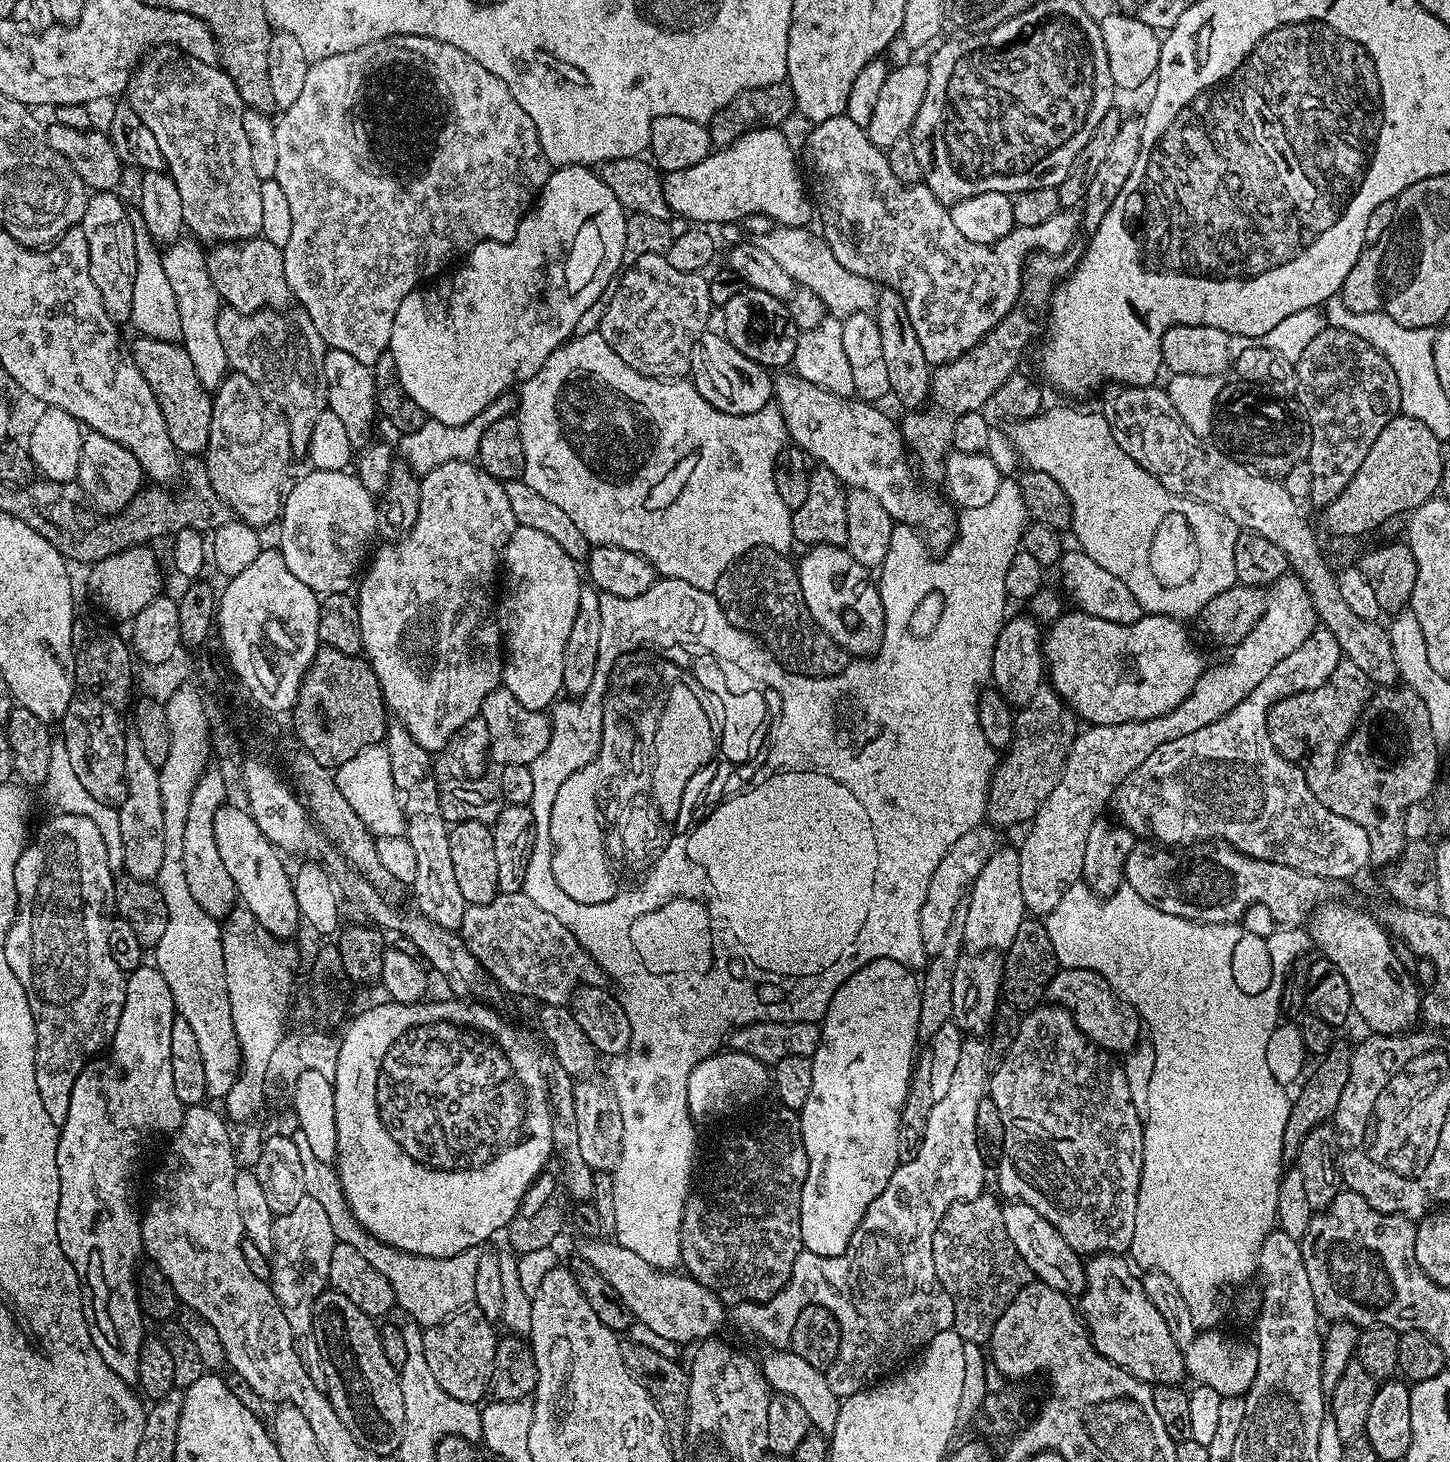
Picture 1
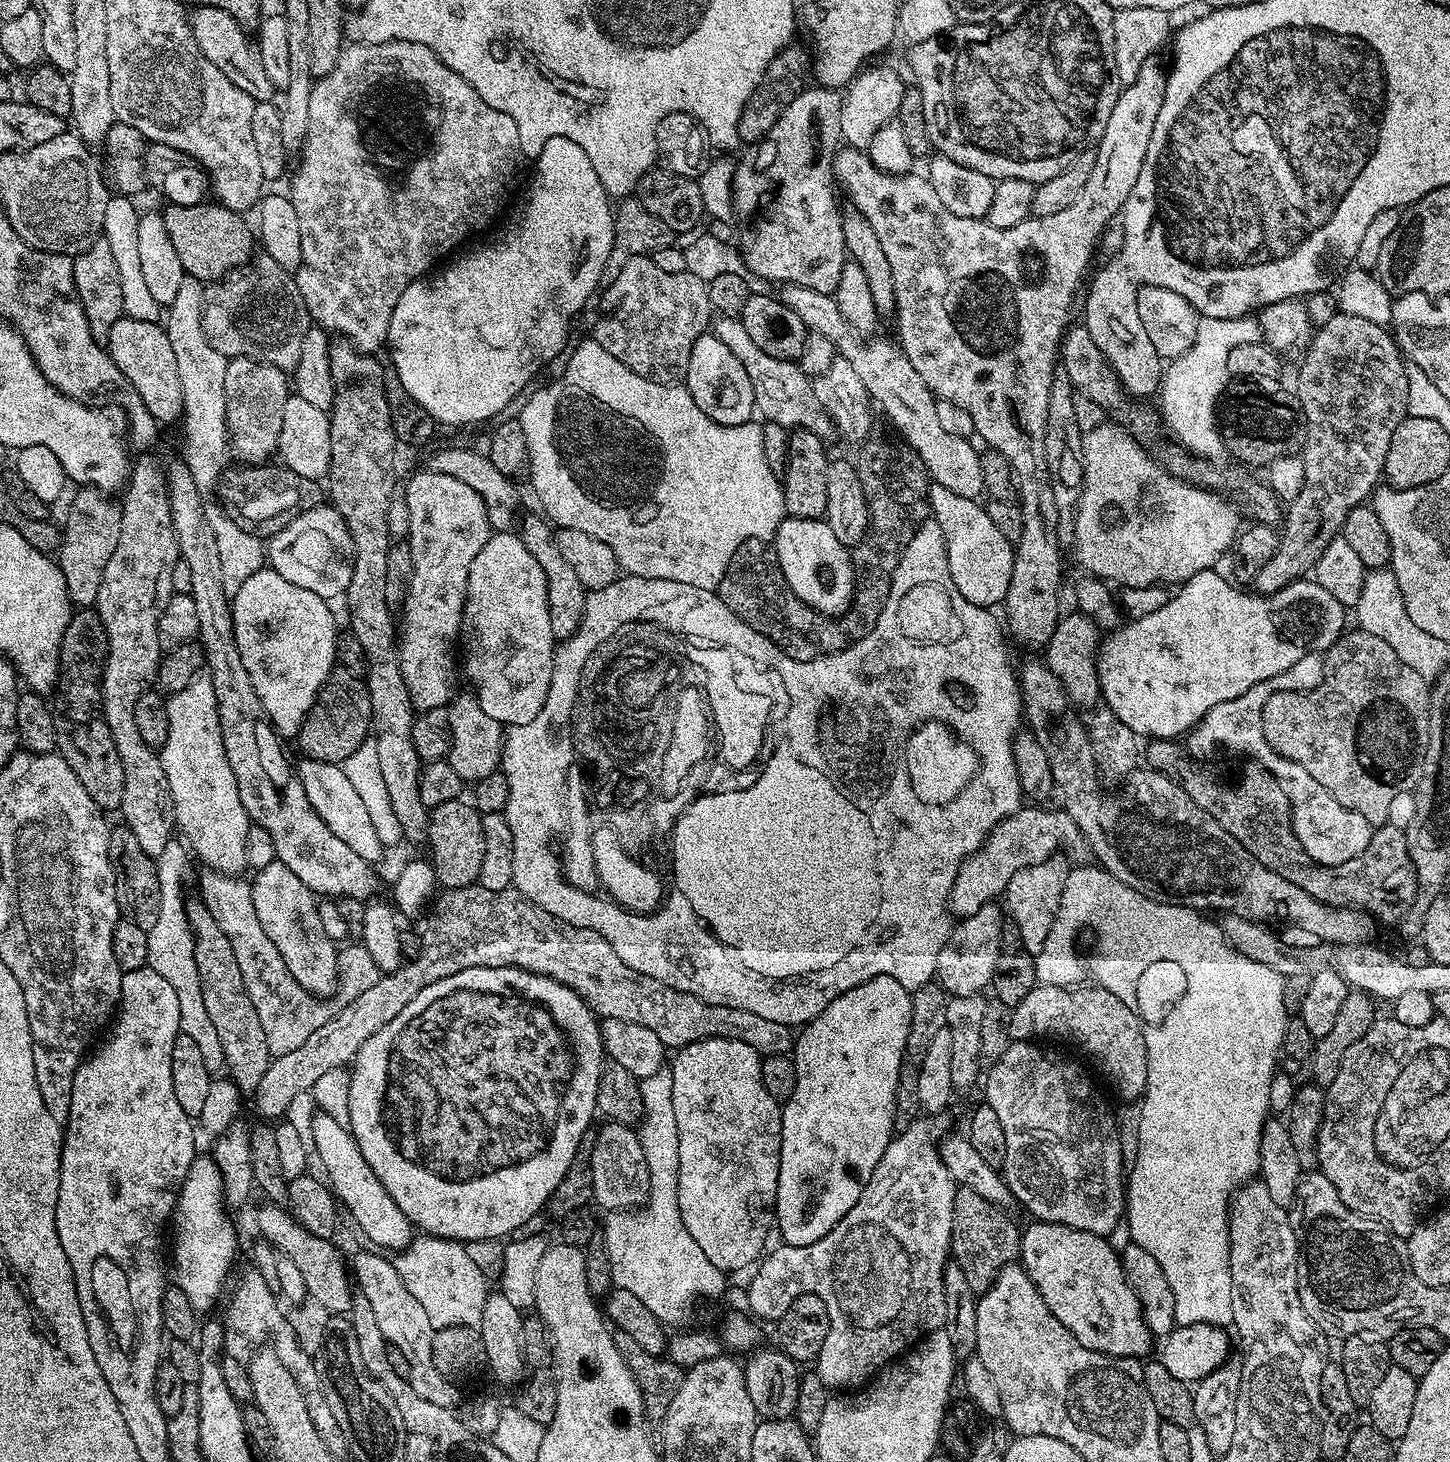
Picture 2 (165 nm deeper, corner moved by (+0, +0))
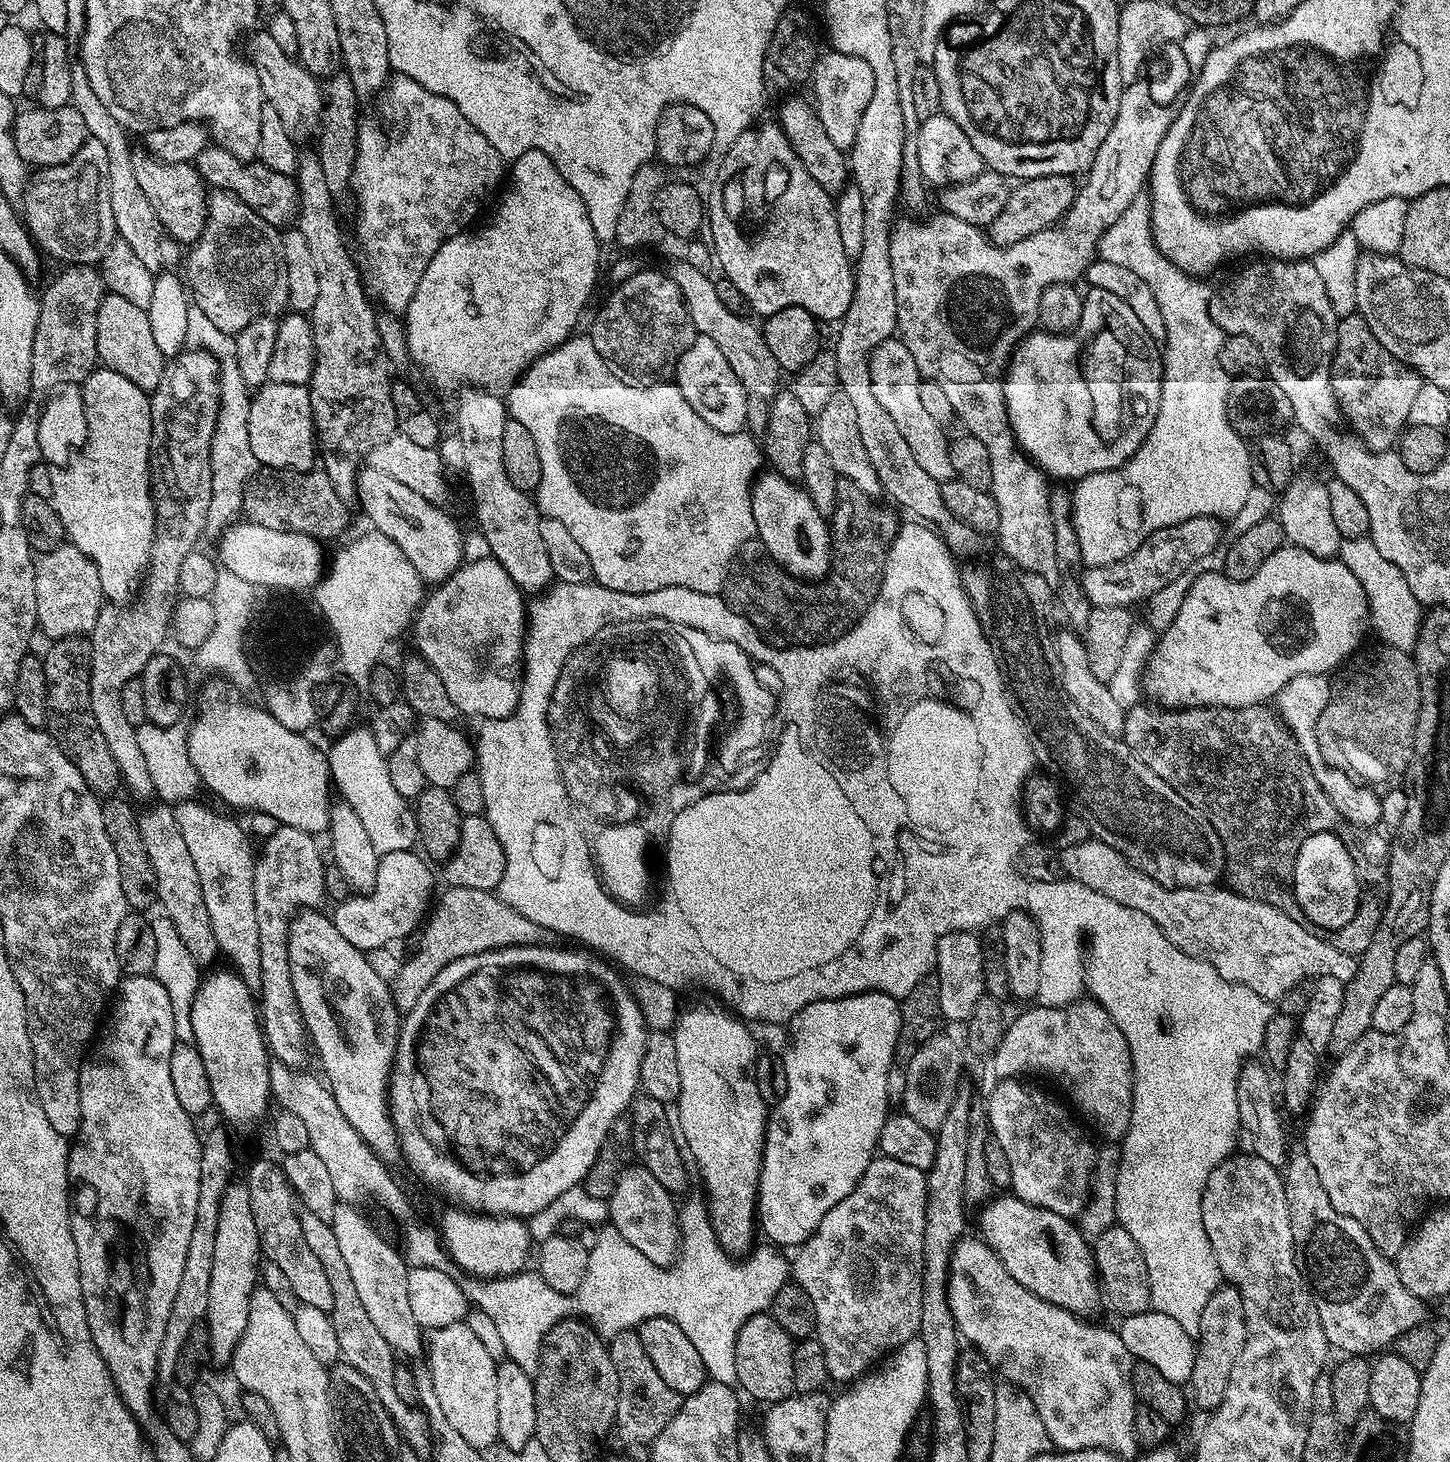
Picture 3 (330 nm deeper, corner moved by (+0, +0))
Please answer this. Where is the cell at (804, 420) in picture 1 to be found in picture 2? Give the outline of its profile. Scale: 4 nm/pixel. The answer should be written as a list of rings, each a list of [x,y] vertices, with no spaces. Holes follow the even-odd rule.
[[[716,316],[710,324],[711,335],[718,338],[718,342],[724,343],[734,353],[734,358],[742,362],[746,375],[750,378],[750,386],[754,390],[756,408],[765,417],[765,421],[780,424],[782,427],[795,430],[805,428],[821,438],[833,435],[832,419],[826,414],[826,410],[814,398],[812,380],[800,369],[795,360],[779,360],[770,358],[766,350],[761,350],[750,339],[750,333],[738,316]]]

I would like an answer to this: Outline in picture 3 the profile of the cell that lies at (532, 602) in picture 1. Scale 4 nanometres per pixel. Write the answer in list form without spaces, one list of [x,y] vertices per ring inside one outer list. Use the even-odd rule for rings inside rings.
[[[491,558],[461,563],[450,579],[427,593],[410,624],[412,644],[416,647],[413,649],[442,678],[442,686],[446,686],[446,694],[450,694],[457,713],[480,716],[481,721],[506,718],[518,706],[527,630],[525,593],[501,564]]]

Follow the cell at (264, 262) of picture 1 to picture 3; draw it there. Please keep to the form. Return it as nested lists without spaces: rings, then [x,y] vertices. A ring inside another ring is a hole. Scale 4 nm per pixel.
[[[136,150],[132,153],[134,175],[142,194],[146,194],[146,202],[150,202],[154,214],[158,214],[158,222],[166,226],[166,230],[181,246],[191,246],[199,240],[204,229],[204,219],[208,217],[208,198],[206,185],[192,164],[171,164],[162,162],[147,150]]]

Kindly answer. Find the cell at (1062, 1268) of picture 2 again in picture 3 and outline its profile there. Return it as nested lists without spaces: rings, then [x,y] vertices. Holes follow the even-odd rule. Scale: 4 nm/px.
[[[1014,1194],[989,1199],[982,1211],[979,1239],[1002,1258],[1002,1266],[1010,1270],[1014,1282],[1022,1282],[1030,1294],[1038,1294],[1038,1298],[1062,1306],[1062,1310],[1078,1317],[1095,1317],[1092,1315],[1102,1305],[1102,1289],[1100,1277],[1096,1275],[1092,1244],[1069,1217],[1027,1204]]]

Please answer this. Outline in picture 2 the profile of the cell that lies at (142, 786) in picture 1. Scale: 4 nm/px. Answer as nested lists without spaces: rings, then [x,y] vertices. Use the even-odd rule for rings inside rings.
[[[140,454],[135,457],[126,481],[120,504],[120,533],[118,546],[114,546],[114,554],[110,554],[110,562],[106,562],[106,570],[102,574],[102,582],[98,586],[98,598],[94,611],[100,616],[108,639],[108,657],[104,663],[104,680],[100,684],[106,726],[110,726],[110,734],[114,738],[114,746],[118,746],[118,758],[122,758],[122,774],[124,789],[122,802],[118,809],[122,814],[122,823],[134,833],[134,838],[142,845],[142,850],[152,857],[158,857],[166,850],[166,842],[174,838],[176,815],[172,809],[170,782],[166,782],[166,770],[162,770],[159,755],[146,742],[142,742],[142,734],[134,723],[134,706],[142,694],[156,684],[156,675],[160,669],[162,649],[158,638],[158,622],[162,618],[162,610],[174,595],[174,566],[181,560],[178,538],[174,534],[174,518],[170,514],[170,498],[168,497],[168,478],[165,469],[160,468],[152,454]]]

